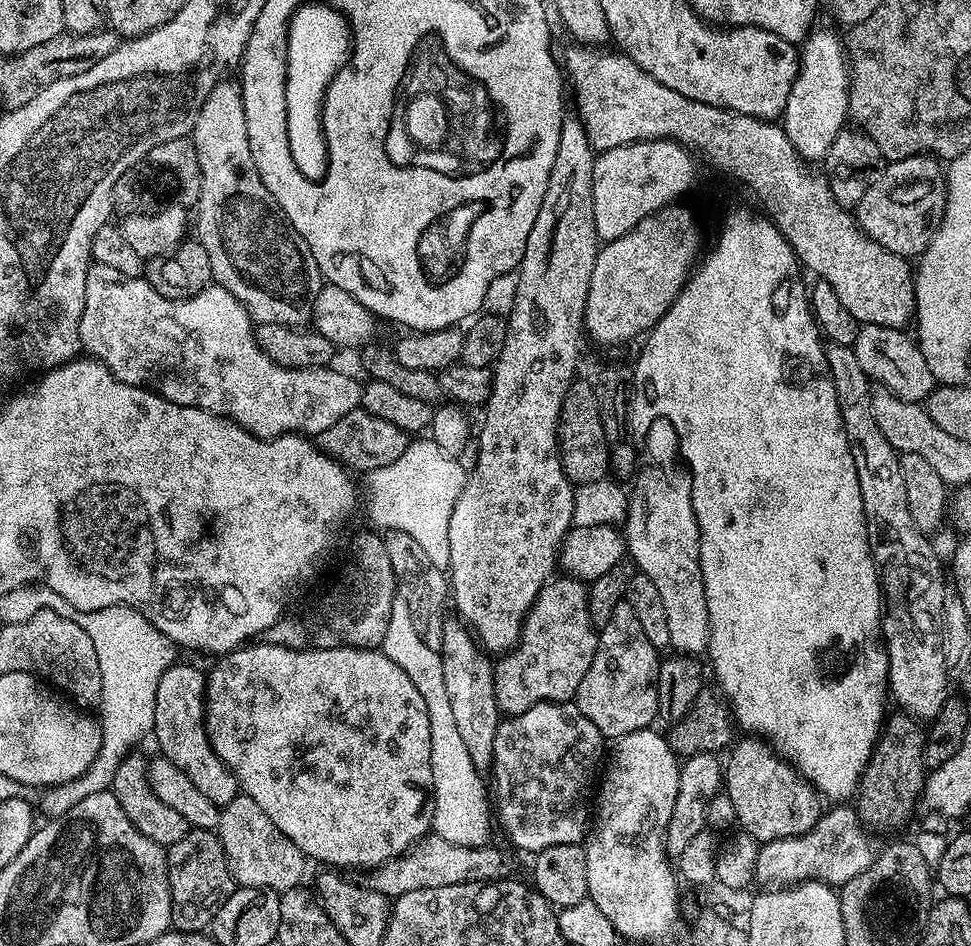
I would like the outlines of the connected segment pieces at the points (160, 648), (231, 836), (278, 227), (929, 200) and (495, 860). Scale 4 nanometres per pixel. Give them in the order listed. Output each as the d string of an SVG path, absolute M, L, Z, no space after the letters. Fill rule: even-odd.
M52 596L50 607L54 614L62 614L62 618L72 618L90 634L90 642L94 642L94 654L98 654L98 670L102 674L102 694L98 705L98 719L100 722L100 733L104 741L100 747L100 752L90 762L90 766L78 778L74 778L65 784L55 785L56 792L56 816L66 814L66 810L74 810L82 798L90 798L90 794L102 794L111 789L114 782L114 772L124 761L125 756L133 751L132 744L136 744L144 735L149 735L154 726L154 702L158 694L158 682L162 674L171 664L177 663L178 653L177 645L173 644L172 639L162 630L158 630L152 625L151 619L146 615L143 616L141 609L136 606L123 604L122 606L110 606L97 612L77 612L66 598L61 596Z
M237 794L229 804L220 809L218 835L226 862L232 871L232 879L241 888L269 888L275 892L286 892L297 887L304 876L304 853L270 822L270 814L254 802L254 798Z
M221 79L220 83L214 86L214 90L210 90L198 110L196 125L190 133L190 139L196 146L200 167L200 186L195 197L197 200L196 212L194 208L194 232L200 244L206 246L212 280L243 302L244 309L253 321L262 324L304 326L309 323L312 302L322 287L320 267L316 265L308 243L274 207L270 190L266 190L250 150L239 83L235 79L228 79Z
M931 154L911 156L893 160L885 167L874 186L862 194L854 215L860 231L878 246L905 258L916 258L940 227L946 201L948 186L941 161Z
M429 834L397 860L387 860L378 868L367 873L367 887L373 888L378 894L395 898L402 894L410 894L410 890L426 890L434 886L454 886L479 880L503 880L509 875L508 860L488 844L477 848L458 846L454 842L446 842L446 838Z

